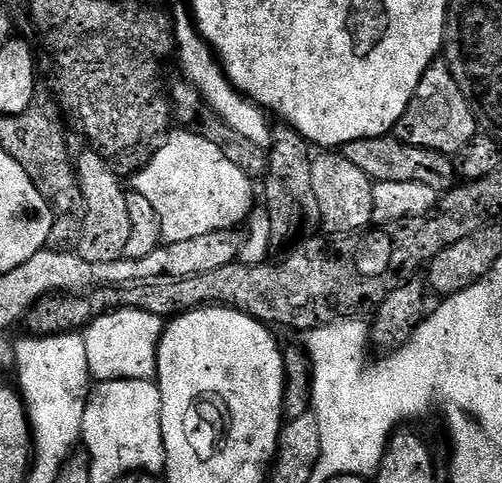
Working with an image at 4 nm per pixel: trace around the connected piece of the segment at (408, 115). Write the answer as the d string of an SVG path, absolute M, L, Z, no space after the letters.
M433 64L423 73L393 134L400 142L448 156L458 155L472 145L471 137L477 134L475 118L446 65Z

